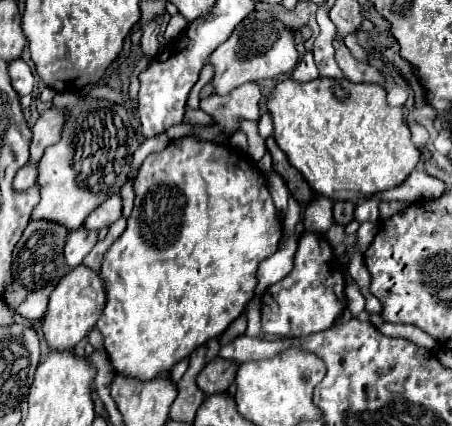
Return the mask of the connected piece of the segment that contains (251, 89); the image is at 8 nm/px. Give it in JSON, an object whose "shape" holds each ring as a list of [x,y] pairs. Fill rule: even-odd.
{"shape":[[[244,84],[226,96],[212,94],[200,100],[200,108],[212,116],[220,128],[234,134],[240,128],[240,120],[258,120],[260,100],[260,88],[256,84]]]}

